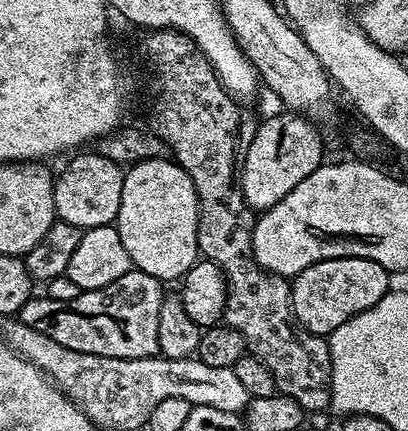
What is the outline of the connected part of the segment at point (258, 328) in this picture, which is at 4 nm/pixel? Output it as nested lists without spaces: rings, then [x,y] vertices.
[[[156,30],[145,35],[146,43],[143,44],[142,50],[146,53],[146,66],[150,69],[150,126],[149,129],[158,139],[168,148],[172,155],[173,161],[184,168],[184,172],[188,172],[188,176],[192,180],[192,184],[196,188],[196,196],[198,197],[198,249],[201,257],[205,261],[216,264],[222,270],[222,275],[226,278],[226,313],[224,315],[225,325],[232,327],[236,332],[240,332],[240,336],[244,336],[246,341],[246,349],[253,357],[260,359],[268,368],[268,372],[272,372],[274,377],[274,389],[277,393],[288,396],[292,400],[296,400],[296,404],[300,404],[303,411],[327,409],[330,406],[330,381],[332,380],[332,360],[330,359],[330,344],[323,335],[310,334],[304,327],[298,325],[294,320],[294,311],[290,308],[290,287],[291,283],[285,278],[281,278],[278,274],[270,274],[267,270],[263,270],[258,265],[258,261],[254,259],[254,249],[252,248],[252,236],[254,235],[254,224],[256,221],[255,211],[251,210],[246,205],[244,196],[242,195],[241,181],[236,180],[236,175],[240,170],[240,146],[238,150],[238,129],[242,126],[242,110],[239,99],[232,97],[222,86],[221,80],[216,76],[214,66],[200,52],[200,48],[195,42],[191,42],[187,34],[181,34],[178,30]]]

